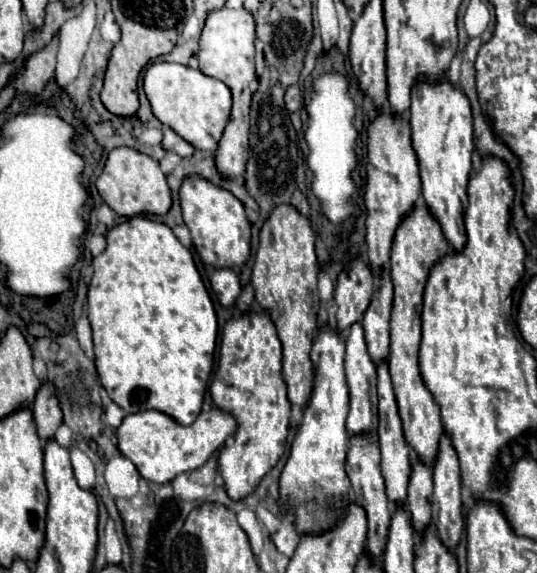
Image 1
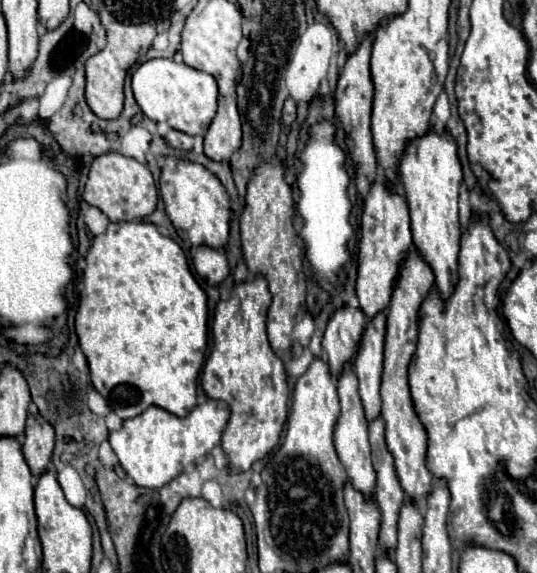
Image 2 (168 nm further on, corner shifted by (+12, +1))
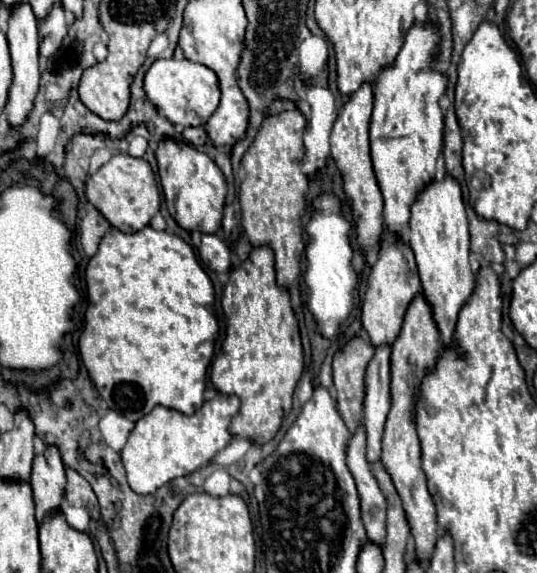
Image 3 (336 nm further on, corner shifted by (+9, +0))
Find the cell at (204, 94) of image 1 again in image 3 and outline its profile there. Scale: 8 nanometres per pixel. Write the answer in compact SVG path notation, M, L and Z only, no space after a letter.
M157 59L145 75L145 93L171 123L183 127L205 125L217 109L221 97L217 75L209 67L189 59Z

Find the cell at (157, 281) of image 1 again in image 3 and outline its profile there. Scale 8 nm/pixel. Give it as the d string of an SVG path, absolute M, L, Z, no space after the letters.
M149 225L137 233L121 233L111 227L99 251L89 259L87 271L89 307L85 313L85 329L79 339L81 359L107 407L139 421L155 405L163 405L185 415L195 413L203 405L207 367L215 353L219 323L211 311L215 293L209 275L199 265L195 251L181 237L167 231L155 231Z

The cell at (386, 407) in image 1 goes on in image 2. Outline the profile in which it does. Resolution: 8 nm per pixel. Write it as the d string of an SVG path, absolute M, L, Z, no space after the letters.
M378 416L370 424L370 446L372 446L372 462L376 470L376 502L382 512L380 524L380 548L386 552L394 552L396 546L396 530L398 530L398 512L404 502L404 490L398 482L394 458L386 448L384 440L384 420Z

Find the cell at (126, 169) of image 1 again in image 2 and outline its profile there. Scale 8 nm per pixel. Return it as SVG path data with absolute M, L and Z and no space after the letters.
M106 152L106 154L100 154L98 158L94 158L82 198L90 206L100 208L110 218L110 222L140 220L156 210L158 190L156 190L154 178L146 166L142 166L134 158L126 158L118 152Z

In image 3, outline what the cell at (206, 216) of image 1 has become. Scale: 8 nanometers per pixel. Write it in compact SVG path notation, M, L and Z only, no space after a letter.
M169 137L159 141L155 157L159 167L159 181L171 217L179 223L179 227L187 231L199 229L203 233L215 233L221 225L227 195L225 177L221 169L215 165L215 161L211 161L205 153L197 151L193 145Z

